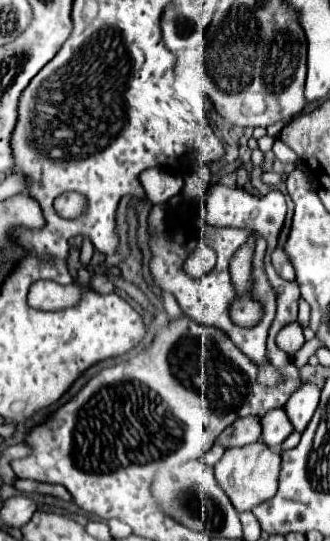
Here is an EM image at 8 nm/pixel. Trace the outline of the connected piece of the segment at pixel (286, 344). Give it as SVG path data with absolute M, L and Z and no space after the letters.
M298 322L286 324L286 326L278 332L278 336L276 336L276 344L278 344L284 352L288 352L288 354L296 352L296 350L304 344L304 336L302 336L300 324L298 324Z

